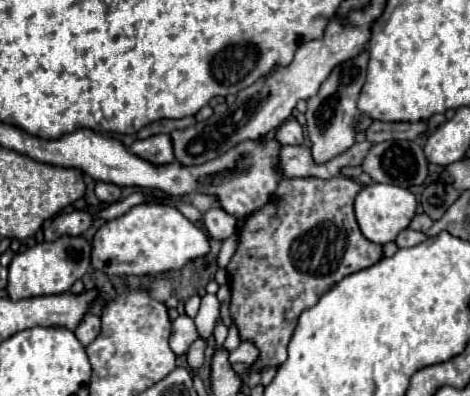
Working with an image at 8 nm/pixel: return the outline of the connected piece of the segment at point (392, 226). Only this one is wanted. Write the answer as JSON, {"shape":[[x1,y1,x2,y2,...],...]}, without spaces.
{"shape":[[374,183,374,185,364,187,356,195,354,207,356,207,354,209,356,211,356,221,360,225,362,235,368,241,374,241,378,245,384,245,384,243,394,241,396,235,408,227,408,223,412,221,412,217,416,213,418,203,416,203,416,197,408,189,402,189,402,187,396,187,396,185]]}

